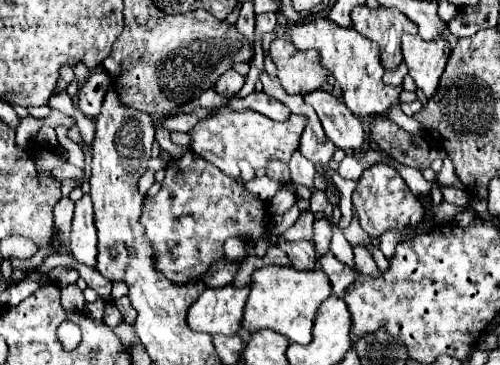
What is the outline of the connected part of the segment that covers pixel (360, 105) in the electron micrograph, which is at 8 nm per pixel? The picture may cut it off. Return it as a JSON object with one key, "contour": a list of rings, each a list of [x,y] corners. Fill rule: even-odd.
{"contour":[[[326,17],[314,19],[304,25],[296,25],[288,31],[288,35],[296,49],[300,51],[316,49],[320,53],[320,65],[324,65],[324,69],[336,79],[336,83],[342,89],[342,99],[346,107],[356,117],[386,115],[386,111],[392,105],[400,105],[402,87],[392,87],[382,81],[384,67],[380,65],[380,53],[374,41],[364,39],[360,33],[354,33],[352,29],[342,29],[330,23]]]}

